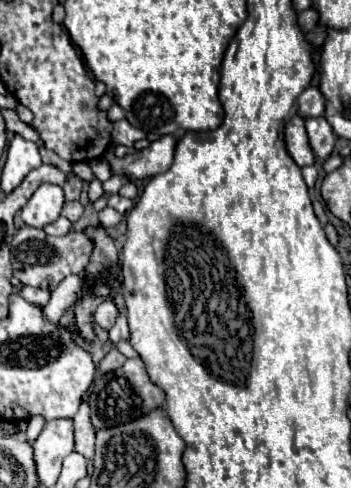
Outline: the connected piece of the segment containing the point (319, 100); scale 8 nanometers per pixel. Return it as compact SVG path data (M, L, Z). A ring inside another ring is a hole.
M309 86L299 96L299 114L303 118L315 118L325 112L325 100L319 86Z

